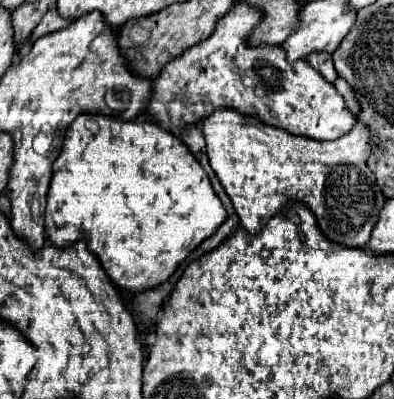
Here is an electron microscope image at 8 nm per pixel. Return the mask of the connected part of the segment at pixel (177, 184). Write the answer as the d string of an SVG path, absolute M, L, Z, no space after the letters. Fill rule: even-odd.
M80 114L66 130L64 142L62 142L62 150L60 156L54 162L54 176L50 182L50 192L48 192L48 206L46 206L46 236L52 244L56 246L68 246L76 240L86 240L88 242L88 250L100 260L100 264L106 268L110 280L120 286L126 288L130 292L140 292L140 290L148 290L154 288L158 284L162 284L164 280L168 280L174 270L178 268L178 264L208 236L212 236L216 232L216 228L226 220L226 210L220 202L220 198L216 196L208 174L204 172L204 168L200 166L200 162L194 158L194 154L190 152L190 148L180 142L174 134L170 134L168 130L160 128L156 122L148 122L148 120L116 120L116 116L104 116L104 114ZM84 120L96 120L100 124L100 132L92 134L86 130Z

